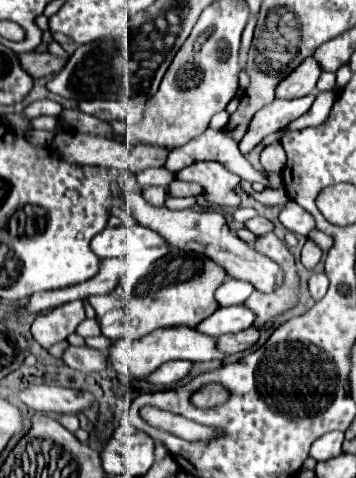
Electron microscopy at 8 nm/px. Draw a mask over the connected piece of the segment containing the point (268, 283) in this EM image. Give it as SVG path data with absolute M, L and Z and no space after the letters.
M128 174L128 190L130 192L126 192L126 202L134 210L136 222L142 224L142 226L152 228L154 232L158 232L170 246L180 248L180 250L200 252L200 254L208 256L210 260L220 264L232 278L248 280L260 292L270 294L270 292L274 292L276 288L282 286L282 280L284 280L282 266L274 264L274 260L270 260L268 256L262 256L250 244L246 244L236 234L232 234L220 212L212 212L212 210L202 210L200 212L200 210L190 210L190 208L188 210L170 210L166 206L154 208L142 198L142 192L136 186L134 174Z

